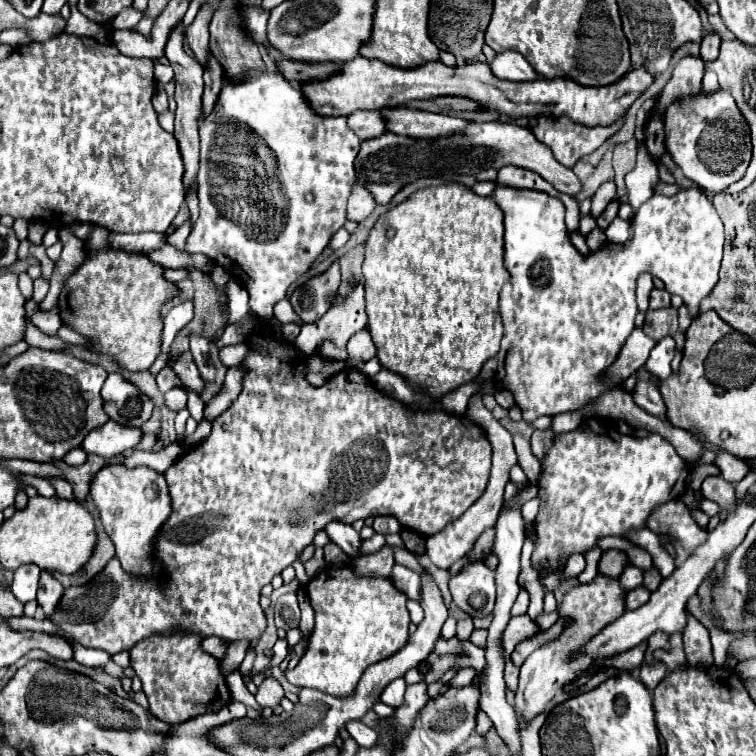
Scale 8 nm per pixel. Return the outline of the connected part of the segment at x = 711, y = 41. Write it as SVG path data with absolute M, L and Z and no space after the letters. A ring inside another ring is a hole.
M710 32L710 34L704 34L702 38L702 46L700 46L700 56L704 62L712 62L718 58L718 50L720 50L720 34L718 32Z

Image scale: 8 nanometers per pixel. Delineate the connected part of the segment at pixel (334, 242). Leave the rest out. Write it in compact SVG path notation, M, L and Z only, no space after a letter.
M342 227L340 230L338 230L338 232L336 232L336 234L334 234L334 236L332 236L328 247L336 251L346 244L346 242L349 240L349 237L349 232Z

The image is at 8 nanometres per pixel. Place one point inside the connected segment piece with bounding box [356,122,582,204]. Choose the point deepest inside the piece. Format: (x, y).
(385, 165)

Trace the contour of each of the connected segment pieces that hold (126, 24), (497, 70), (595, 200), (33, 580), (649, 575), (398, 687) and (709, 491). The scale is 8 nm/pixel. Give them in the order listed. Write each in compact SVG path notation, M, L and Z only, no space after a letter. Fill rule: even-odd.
M124 8L118 16L114 16L112 30L122 30L122 28L128 30L128 28L134 28L140 18L144 18L144 12L138 12L134 8Z
M506 50L502 54L496 54L492 62L488 62L492 74L500 80L510 82L528 82L532 78L538 78L538 74L532 70L532 66L526 62L526 58L516 50Z
M613 180L604 182L604 184L596 190L594 196L592 196L590 216L592 216L592 218L598 218L608 204L616 198L616 192L617 188Z
M24 564L14 572L10 590L22 604L26 604L36 598L38 580L40 580L40 568L36 564Z
M652 566L650 570L646 570L644 588L648 588L650 592L654 592L654 590L660 586L660 582L662 582L662 576L660 576L660 572L658 572L658 568L656 568L656 566Z
M396 678L396 680L390 682L388 688L382 692L380 700L382 700L384 704L392 706L392 708L398 708L398 706L402 706L402 702L404 702L404 692L406 692L406 682L404 682L404 678Z
M708 476L704 482L702 482L702 490L704 498L716 502L722 510L728 510L732 512L736 508L736 500L734 500L734 486L724 482L724 478L720 476Z

